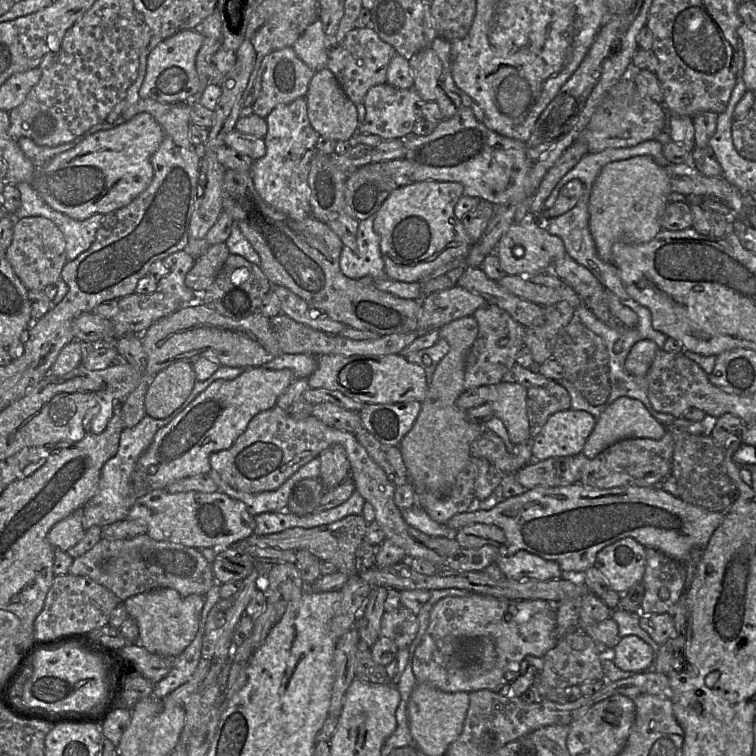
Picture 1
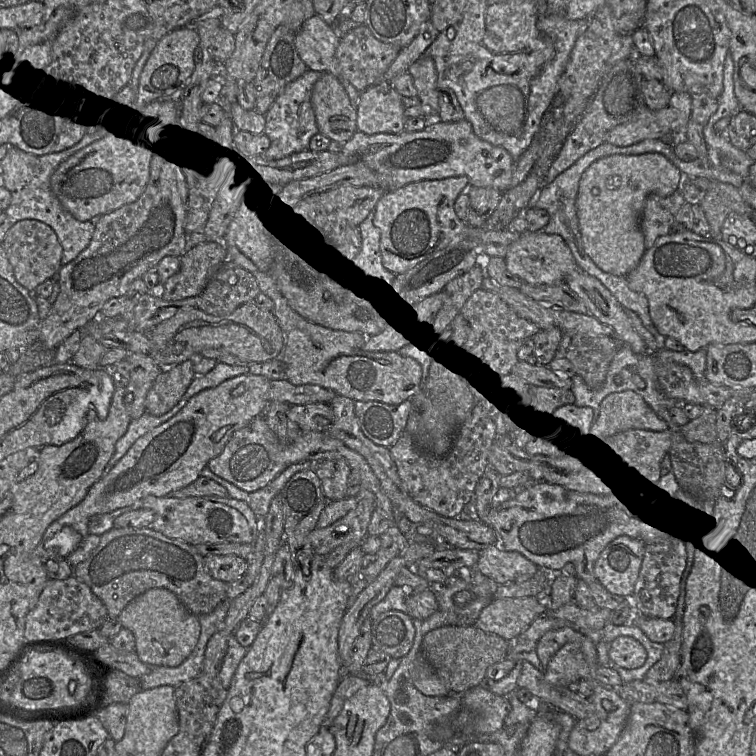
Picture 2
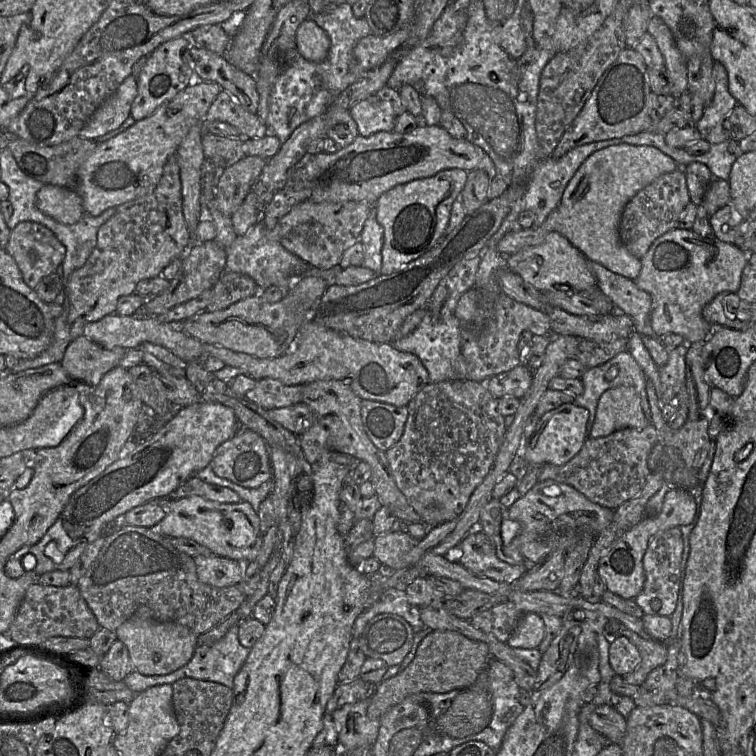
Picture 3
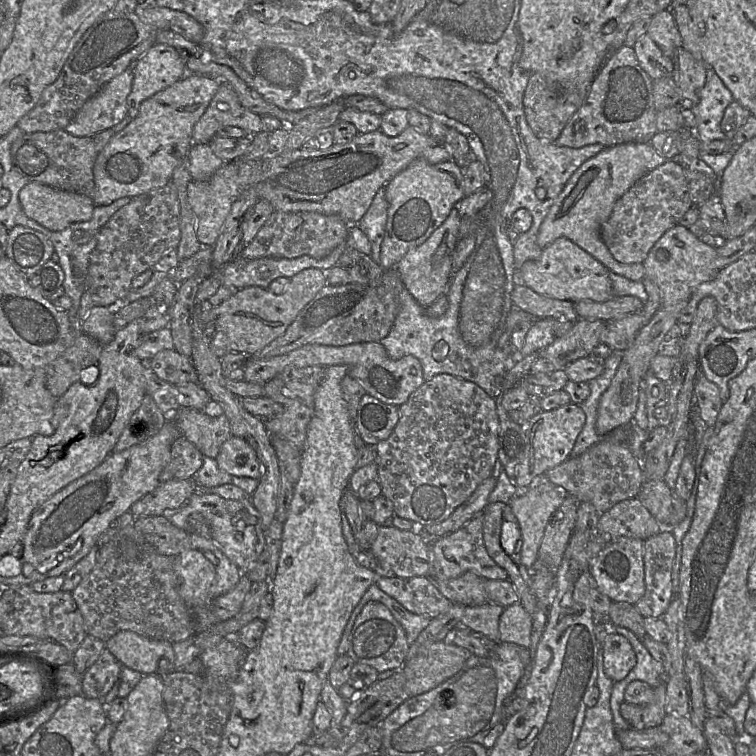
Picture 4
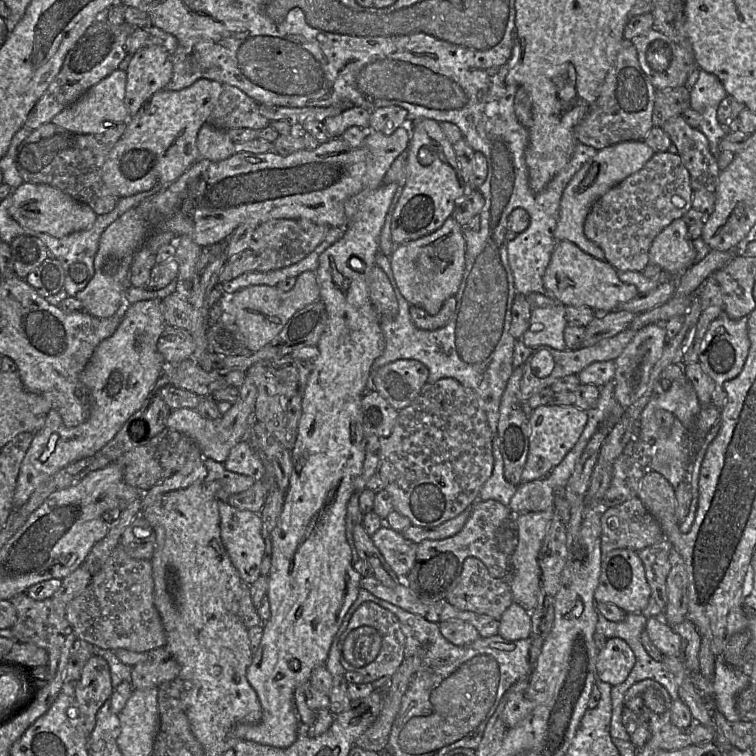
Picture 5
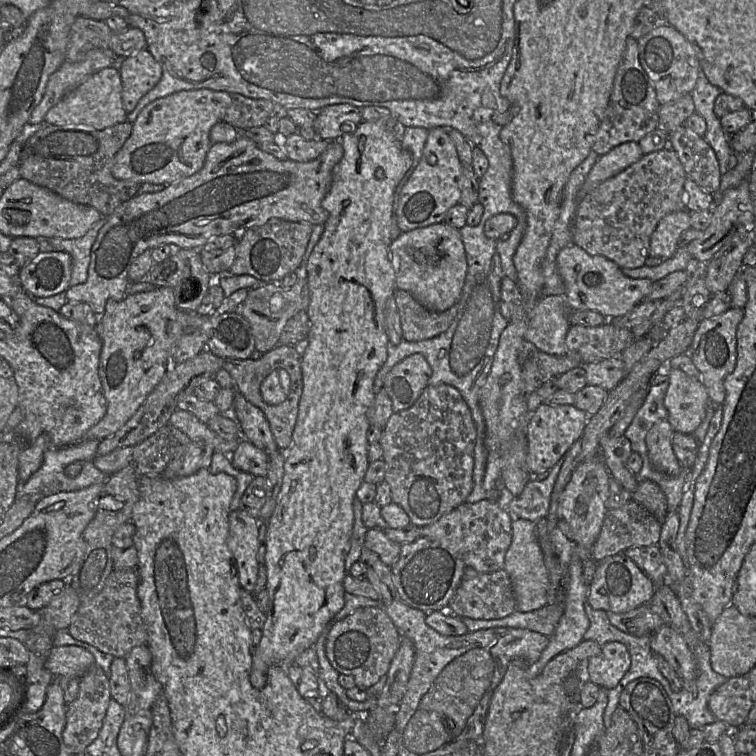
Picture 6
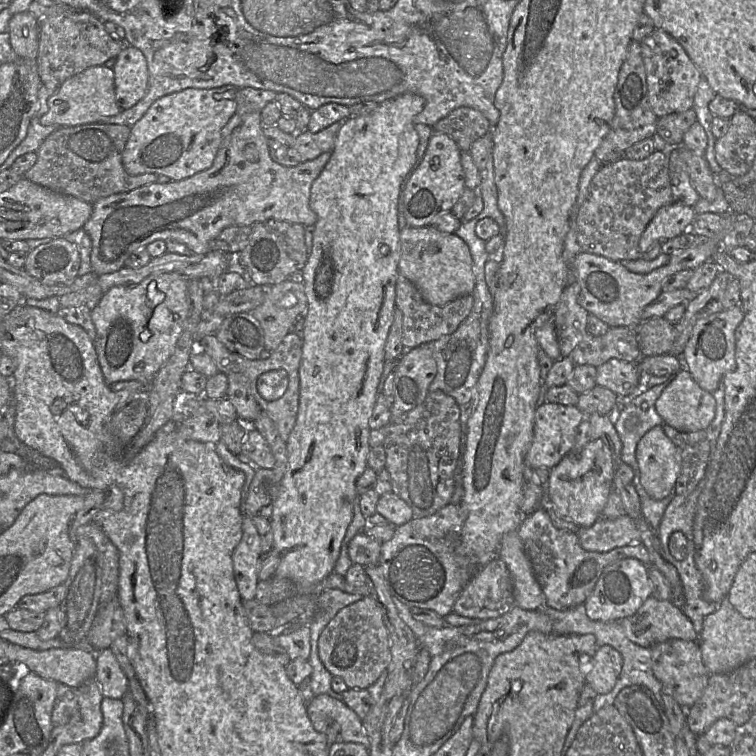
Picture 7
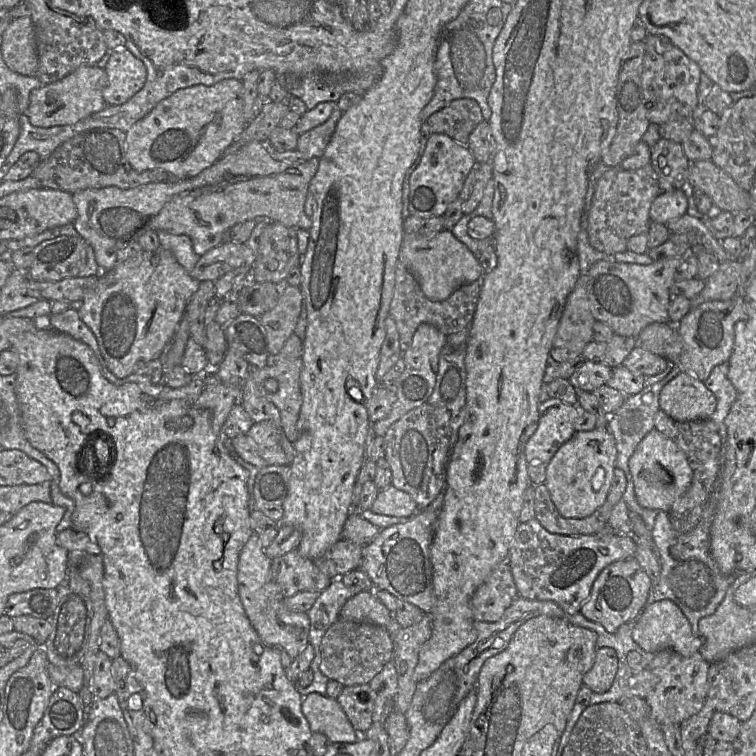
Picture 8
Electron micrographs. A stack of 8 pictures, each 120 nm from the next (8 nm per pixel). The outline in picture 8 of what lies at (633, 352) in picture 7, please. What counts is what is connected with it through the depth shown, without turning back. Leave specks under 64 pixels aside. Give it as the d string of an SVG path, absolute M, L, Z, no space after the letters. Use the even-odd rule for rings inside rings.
M614 334L604 343L592 340L584 348L582 356L585 360L606 364L611 368L623 364L629 353L637 346L637 338Z

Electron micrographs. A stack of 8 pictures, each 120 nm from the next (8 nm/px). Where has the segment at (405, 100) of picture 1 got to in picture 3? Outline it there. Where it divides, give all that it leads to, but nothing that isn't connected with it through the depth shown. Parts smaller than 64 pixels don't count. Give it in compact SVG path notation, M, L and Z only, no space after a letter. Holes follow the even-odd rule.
M371 96L354 104L349 112L357 124L358 134L368 137L380 131L393 131L397 115L393 114L390 103L380 101L376 96Z

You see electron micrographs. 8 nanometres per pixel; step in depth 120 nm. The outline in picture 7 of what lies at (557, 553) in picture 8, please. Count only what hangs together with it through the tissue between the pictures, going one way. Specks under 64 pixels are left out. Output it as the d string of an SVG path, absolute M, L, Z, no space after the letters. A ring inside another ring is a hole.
M538 508L532 514L524 515L517 532L531 562L535 578L546 596L547 607L557 610L584 604L603 569L619 559L636 558L647 566L651 565L649 552L642 543L631 543L608 552L584 550L577 534L556 528L545 508Z

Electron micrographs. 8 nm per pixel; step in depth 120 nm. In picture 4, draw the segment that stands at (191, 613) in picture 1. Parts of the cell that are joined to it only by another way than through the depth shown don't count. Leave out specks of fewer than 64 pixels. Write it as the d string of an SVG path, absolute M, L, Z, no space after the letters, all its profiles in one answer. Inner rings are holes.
M130 630L117 632L105 645L123 666L143 675L156 673L162 659L175 660L171 642L149 639Z

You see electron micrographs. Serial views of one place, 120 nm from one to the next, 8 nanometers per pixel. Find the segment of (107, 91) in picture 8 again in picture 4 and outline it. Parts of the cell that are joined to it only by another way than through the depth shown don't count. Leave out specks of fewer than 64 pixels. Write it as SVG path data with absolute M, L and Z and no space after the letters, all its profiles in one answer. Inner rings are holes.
M155 43L136 61L132 90L127 97L128 116L136 118L142 102L180 81L185 69L184 55L176 48Z

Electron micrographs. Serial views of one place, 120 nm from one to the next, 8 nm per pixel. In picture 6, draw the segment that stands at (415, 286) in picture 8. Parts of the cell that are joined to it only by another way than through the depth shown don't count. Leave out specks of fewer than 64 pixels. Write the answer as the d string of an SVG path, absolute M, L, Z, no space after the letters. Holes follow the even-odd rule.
M396 289L394 298L400 315L403 338L409 342L431 339L444 333L458 311L458 303L442 312L430 311L404 290Z

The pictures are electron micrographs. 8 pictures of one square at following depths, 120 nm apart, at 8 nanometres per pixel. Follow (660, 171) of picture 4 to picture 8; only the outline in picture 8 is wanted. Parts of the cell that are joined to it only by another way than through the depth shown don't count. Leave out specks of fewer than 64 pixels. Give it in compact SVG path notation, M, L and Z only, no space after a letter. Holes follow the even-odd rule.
M650 163L632 171L620 166L609 168L597 182L588 212L590 245L607 255L627 251L627 242L632 236L648 233L650 207L661 192L657 174Z

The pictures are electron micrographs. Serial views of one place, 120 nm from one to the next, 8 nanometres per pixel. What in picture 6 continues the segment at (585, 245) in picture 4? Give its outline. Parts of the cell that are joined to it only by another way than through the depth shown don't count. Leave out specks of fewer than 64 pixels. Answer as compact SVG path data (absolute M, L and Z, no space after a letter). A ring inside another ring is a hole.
M626 142L611 149L599 157L580 190L579 199L600 183L616 176L643 157L644 153L638 142Z

